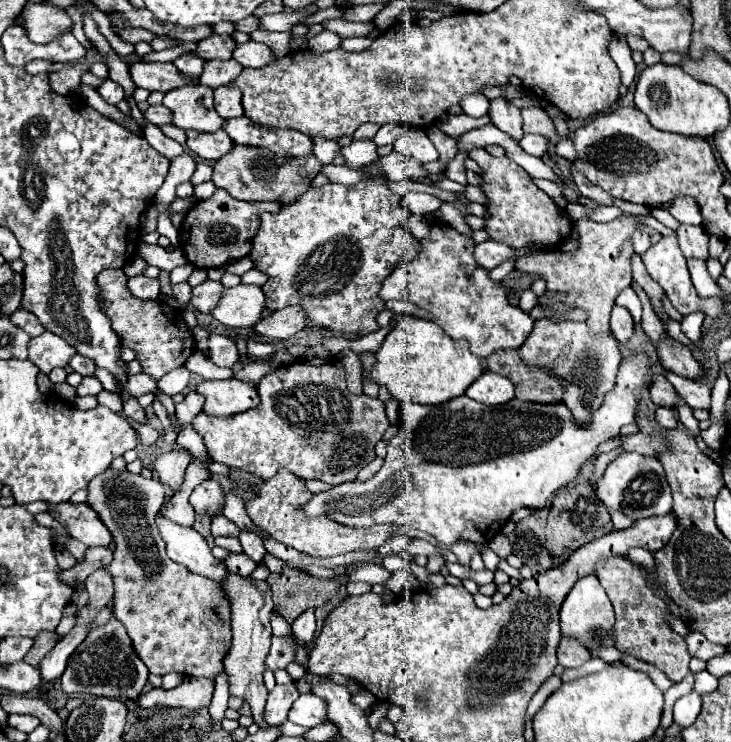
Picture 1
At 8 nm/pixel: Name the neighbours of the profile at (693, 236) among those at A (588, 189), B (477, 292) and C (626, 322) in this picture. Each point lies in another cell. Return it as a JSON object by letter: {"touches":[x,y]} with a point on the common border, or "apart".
{"A":"apart","B":"apart","C":"apart"}

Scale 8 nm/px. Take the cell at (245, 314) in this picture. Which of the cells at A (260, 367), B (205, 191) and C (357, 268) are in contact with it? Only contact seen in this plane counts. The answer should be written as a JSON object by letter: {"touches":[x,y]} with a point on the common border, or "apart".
{"A":"apart","B":"apart","C":{"touches":[264,296]}}

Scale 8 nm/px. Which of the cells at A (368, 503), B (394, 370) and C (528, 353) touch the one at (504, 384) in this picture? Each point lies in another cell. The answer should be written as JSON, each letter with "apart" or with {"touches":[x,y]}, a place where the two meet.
{"A":{"touches":[486,403]},"B":{"touches":[474,381]},"C":"apart"}

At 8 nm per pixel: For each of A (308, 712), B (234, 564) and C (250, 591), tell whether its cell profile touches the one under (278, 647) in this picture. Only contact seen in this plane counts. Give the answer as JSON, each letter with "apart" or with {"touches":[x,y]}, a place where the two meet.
{"A":"apart","B":"apart","C":{"touches":[268,651]}}

